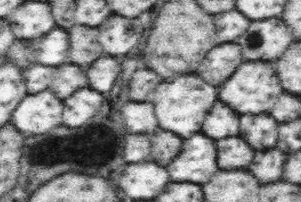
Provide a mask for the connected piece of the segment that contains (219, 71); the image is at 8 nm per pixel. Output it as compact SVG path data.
M235 42L229 44L217 44L213 50L207 52L205 56L205 80L211 84L223 84L235 66L243 62L241 58L241 46Z

